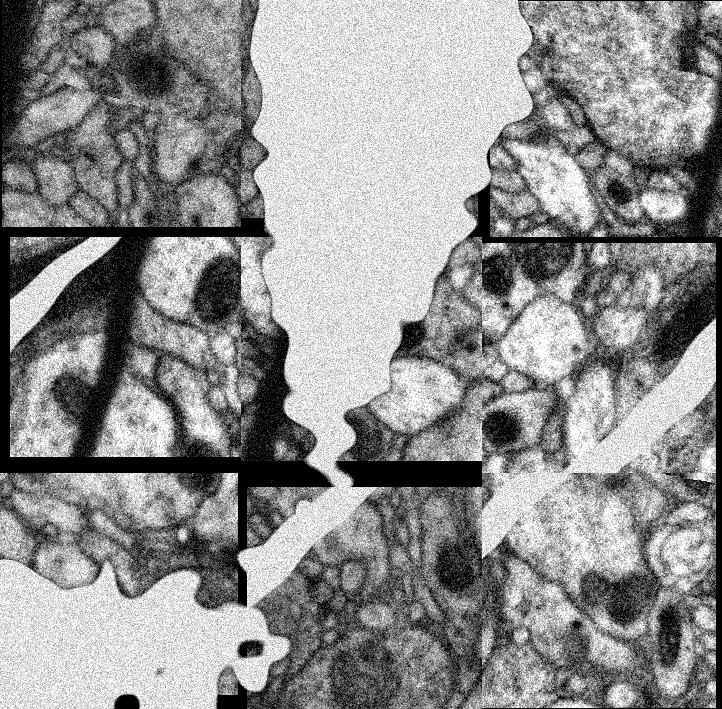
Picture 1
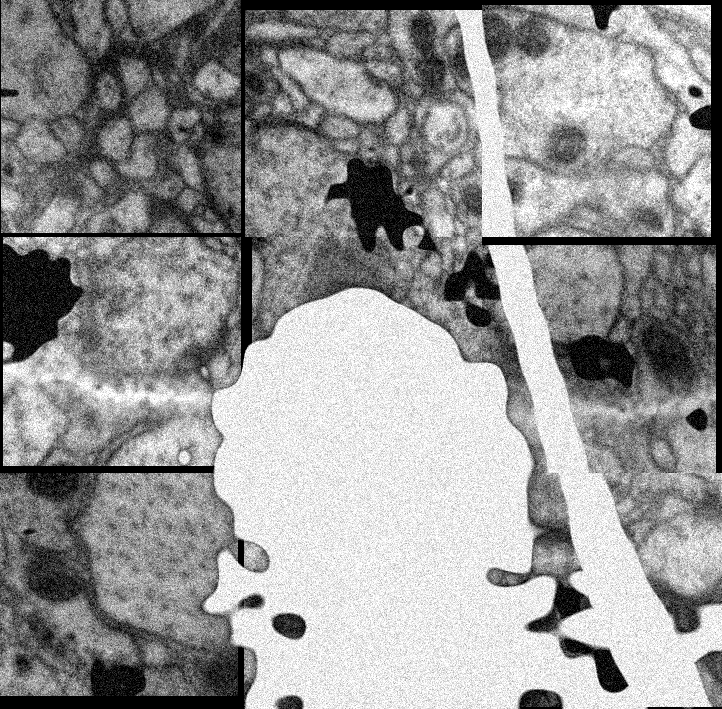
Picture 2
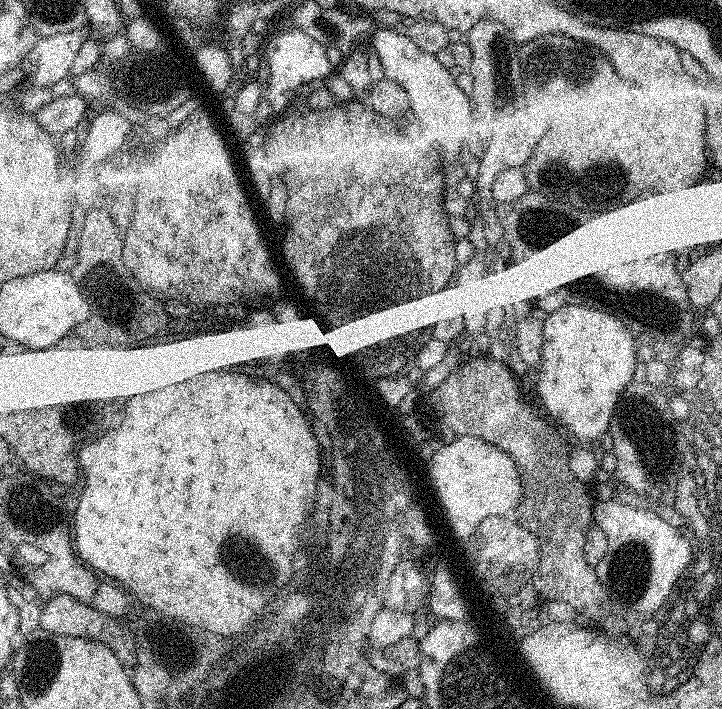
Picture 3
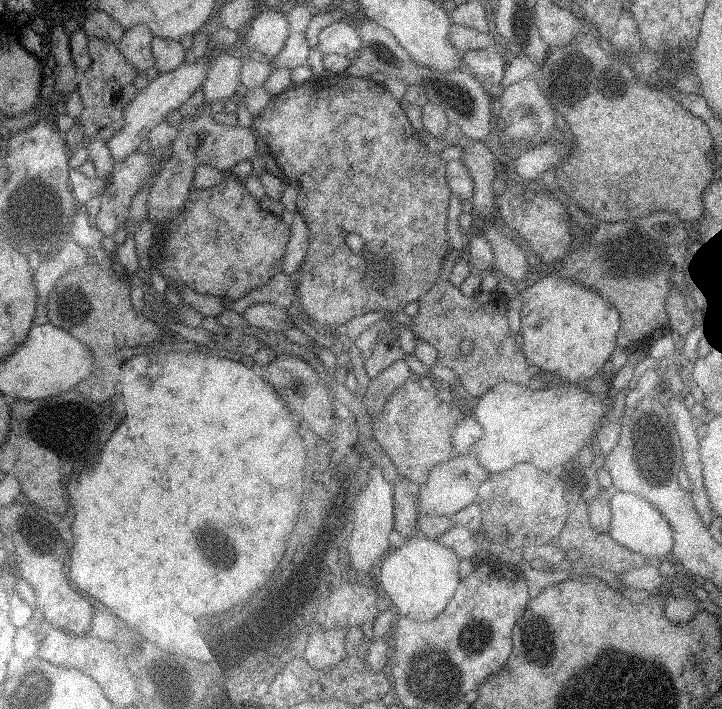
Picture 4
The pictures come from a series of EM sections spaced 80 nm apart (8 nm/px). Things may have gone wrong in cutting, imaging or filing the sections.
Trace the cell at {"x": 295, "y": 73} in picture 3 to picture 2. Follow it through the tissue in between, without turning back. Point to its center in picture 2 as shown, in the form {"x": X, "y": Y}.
{"x": 213, "y": 81}

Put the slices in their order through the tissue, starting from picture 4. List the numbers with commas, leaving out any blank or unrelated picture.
4, 1, 2, 3

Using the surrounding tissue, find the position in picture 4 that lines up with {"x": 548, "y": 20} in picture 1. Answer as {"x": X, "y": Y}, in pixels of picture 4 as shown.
{"x": 409, "y": 199}

